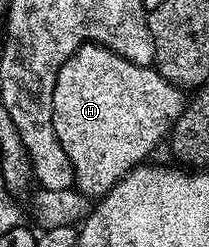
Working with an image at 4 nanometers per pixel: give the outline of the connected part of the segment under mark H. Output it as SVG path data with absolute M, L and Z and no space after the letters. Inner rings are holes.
M82 44L79 46L72 54L72 58L68 58L68 62L64 62L64 66L60 66L60 70L56 74L56 86L52 90L52 126L56 130L56 138L60 142L64 154L68 154L68 160L72 162L74 187L84 193L85 196L101 198L112 190L112 186L116 186L116 182L123 180L133 168L149 161L153 157L150 155L157 150L158 143L161 140L163 143L169 137L175 122L178 121L180 114L185 110L188 100L187 97L182 96L185 96L183 89L179 88L177 84L165 80L158 73L157 68L153 66L140 66L136 62L128 62L128 58L108 50L102 44Z

